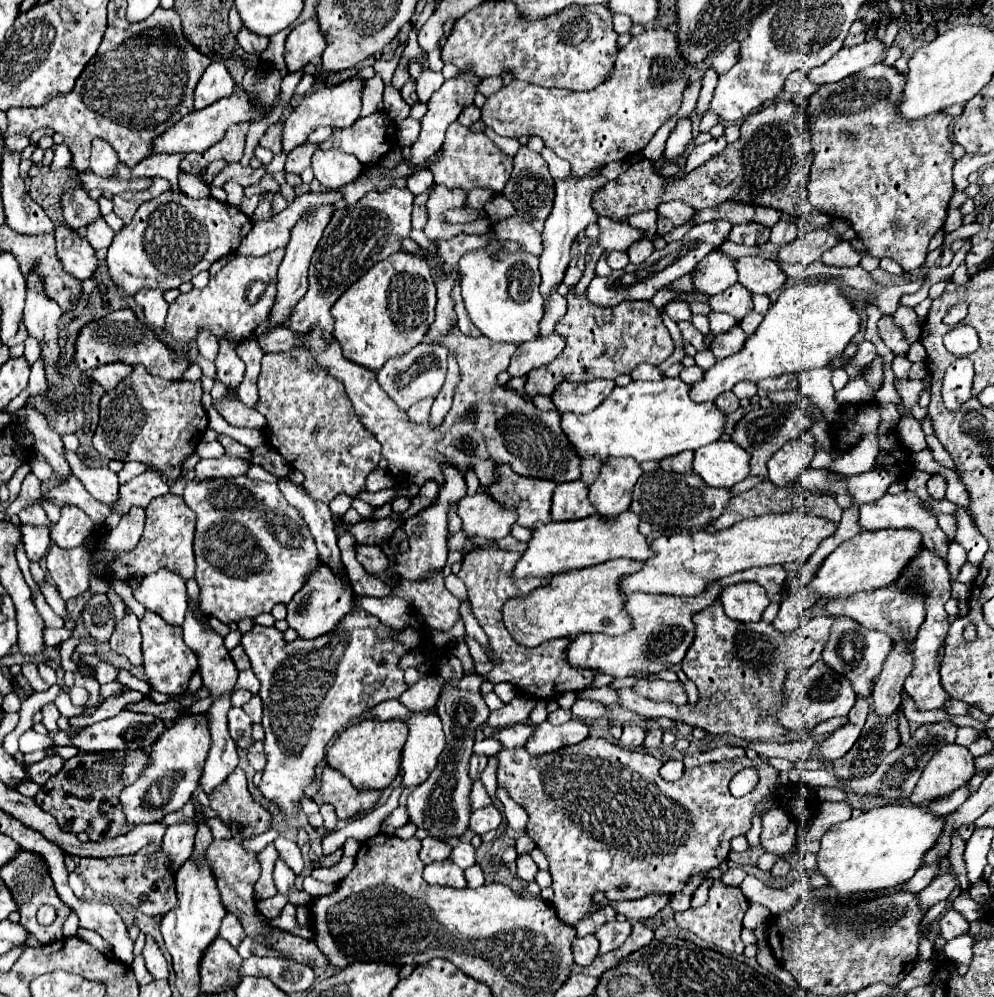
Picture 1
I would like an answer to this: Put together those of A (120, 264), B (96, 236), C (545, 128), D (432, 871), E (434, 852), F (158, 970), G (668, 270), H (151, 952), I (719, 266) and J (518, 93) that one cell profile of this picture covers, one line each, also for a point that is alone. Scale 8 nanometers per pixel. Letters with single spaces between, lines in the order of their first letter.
A
B
C J
D
E
F H
G
I

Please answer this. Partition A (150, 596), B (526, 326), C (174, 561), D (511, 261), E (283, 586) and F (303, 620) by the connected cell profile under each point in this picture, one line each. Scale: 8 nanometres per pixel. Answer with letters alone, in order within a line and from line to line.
A
B D
C
E
F

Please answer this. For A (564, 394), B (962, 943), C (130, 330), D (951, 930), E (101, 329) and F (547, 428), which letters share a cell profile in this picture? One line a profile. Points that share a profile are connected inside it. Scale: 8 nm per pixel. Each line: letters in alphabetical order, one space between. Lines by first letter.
A
B
C E
D
F

